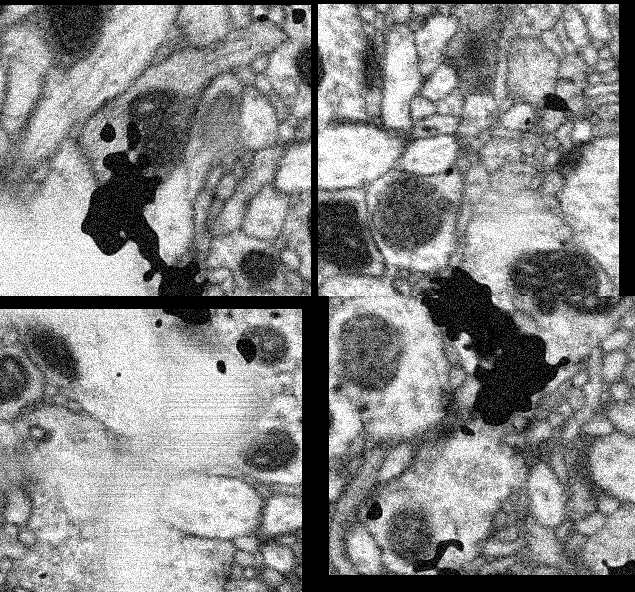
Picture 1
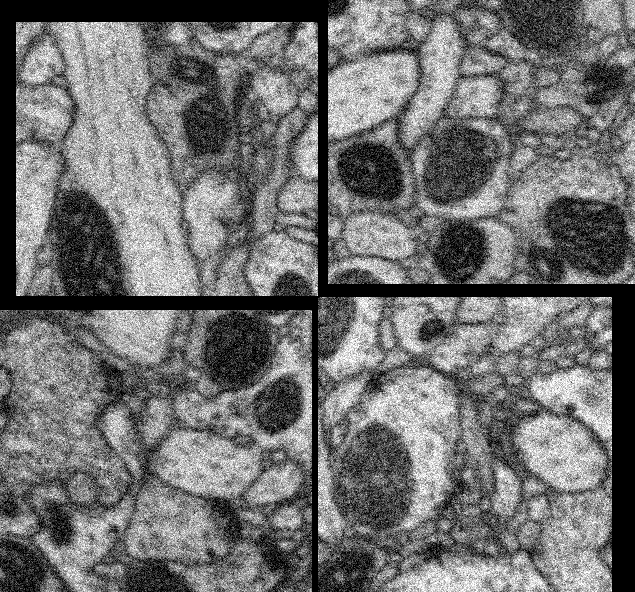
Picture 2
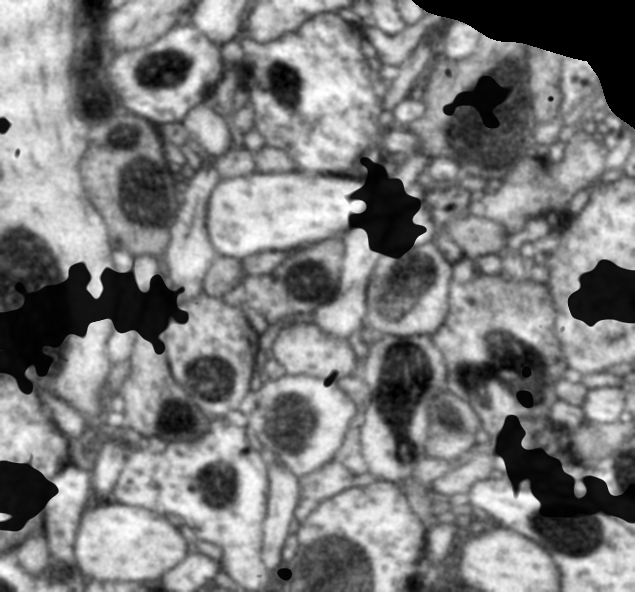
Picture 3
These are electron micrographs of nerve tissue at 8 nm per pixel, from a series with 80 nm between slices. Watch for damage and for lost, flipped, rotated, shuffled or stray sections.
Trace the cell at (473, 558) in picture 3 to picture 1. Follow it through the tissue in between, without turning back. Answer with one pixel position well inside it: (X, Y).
(623, 467)

